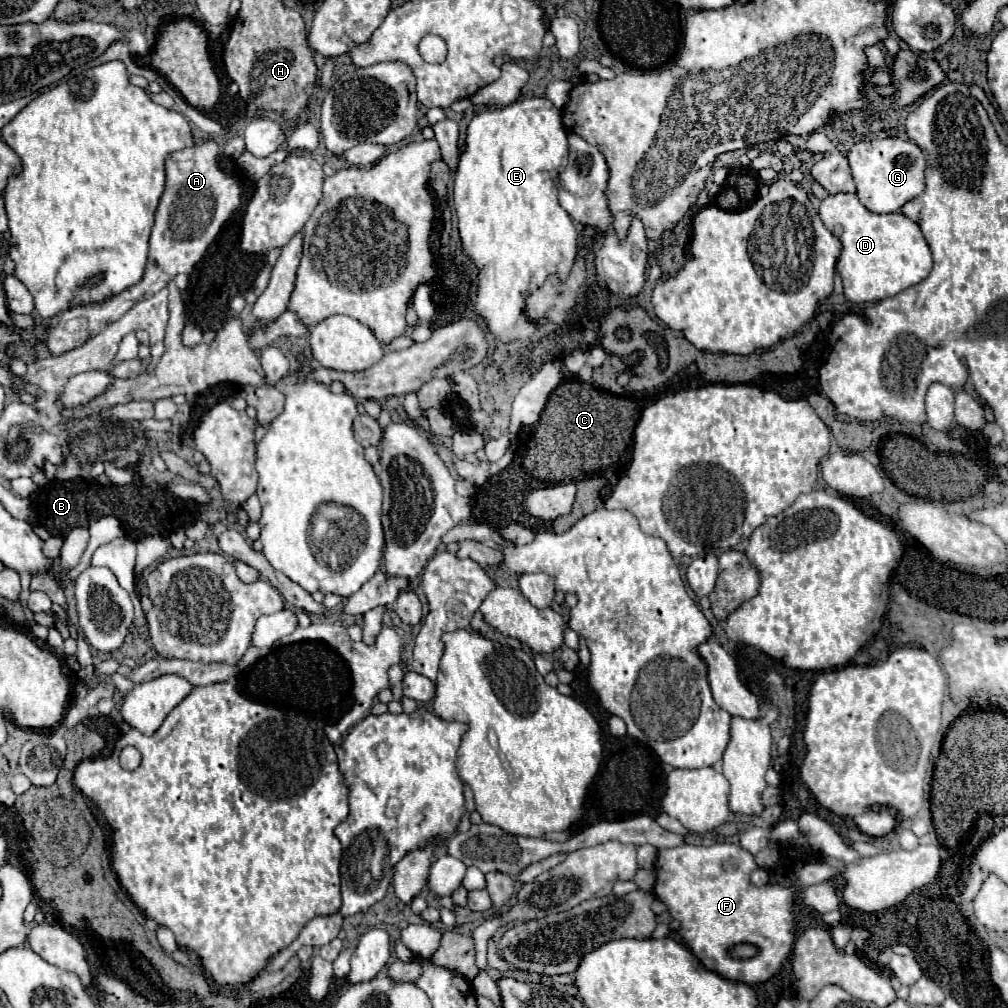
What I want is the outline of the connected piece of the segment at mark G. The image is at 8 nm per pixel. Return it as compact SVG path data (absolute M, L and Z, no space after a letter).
M877 138L877 140L861 140L855 142L847 160L853 172L853 180L857 184L857 196L865 208L871 212L897 212L901 206L915 196L925 192L925 156L923 150L911 142L901 138Z

